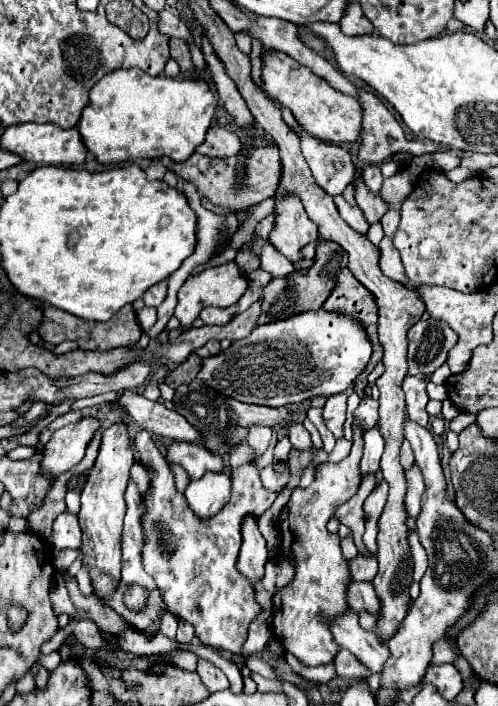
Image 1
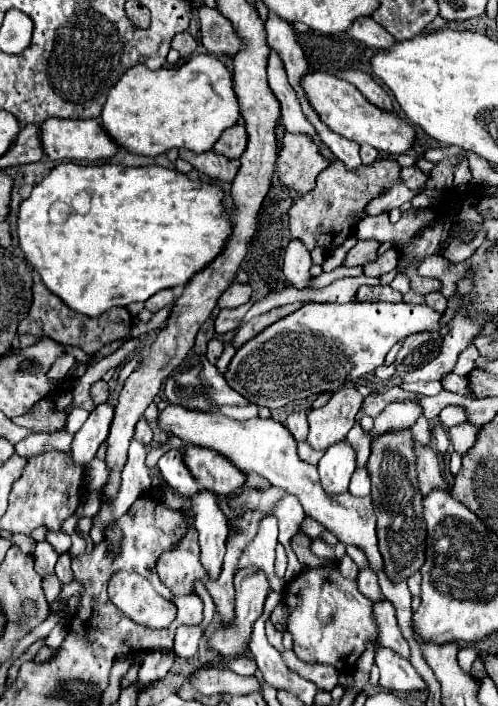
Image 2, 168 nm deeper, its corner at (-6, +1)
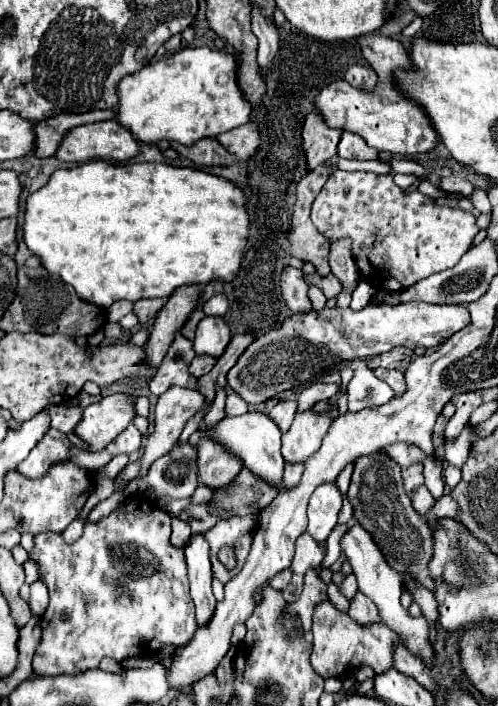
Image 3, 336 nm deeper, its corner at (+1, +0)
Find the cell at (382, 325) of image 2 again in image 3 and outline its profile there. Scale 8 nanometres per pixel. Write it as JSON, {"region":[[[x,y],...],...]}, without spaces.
{"region":[[[398,304],[398,306],[366,306],[360,312],[354,312],[350,308],[340,310],[340,308],[324,308],[320,312],[308,312],[306,316],[292,316],[288,318],[282,328],[270,330],[262,338],[254,340],[246,352],[240,356],[236,366],[228,372],[228,386],[238,392],[246,402],[250,404],[262,404],[268,398],[272,398],[278,392],[286,392],[290,388],[296,388],[298,384],[304,384],[324,372],[326,368],[334,366],[336,362],[350,362],[354,358],[370,358],[382,352],[388,352],[396,346],[406,346],[406,348],[434,348],[448,340],[452,334],[460,332],[470,324],[470,314],[466,306],[436,306],[436,304]]]}

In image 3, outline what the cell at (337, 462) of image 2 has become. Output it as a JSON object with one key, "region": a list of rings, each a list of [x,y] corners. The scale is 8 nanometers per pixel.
{"region":[[[334,482],[320,484],[308,502],[308,534],[320,544],[326,546],[330,532],[336,526],[338,512],[342,508],[342,496]]]}

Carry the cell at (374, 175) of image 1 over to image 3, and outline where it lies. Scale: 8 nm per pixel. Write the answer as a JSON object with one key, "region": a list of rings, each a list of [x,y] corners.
{"region":[[[344,130],[338,144],[338,156],[348,160],[376,160],[378,152],[372,146],[368,146],[362,136]]]}

